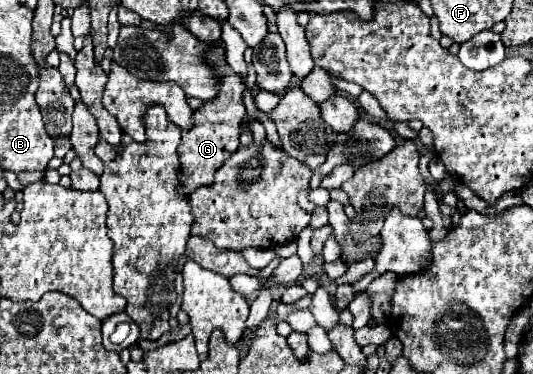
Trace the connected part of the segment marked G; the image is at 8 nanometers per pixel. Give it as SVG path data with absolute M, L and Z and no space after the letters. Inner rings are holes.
M212 45L206 53L206 61L210 63L212 69L218 69L222 75L222 85L216 101L206 101L202 109L194 111L194 125L190 133L182 133L182 141L178 147L180 155L180 193L186 197L192 191L196 191L202 185L212 185L214 183L214 173L230 159L232 153L240 147L238 137L240 137L240 123L242 117L246 115L244 103L242 103L242 91L244 83L242 79L230 69L224 57L224 47L222 45Z

